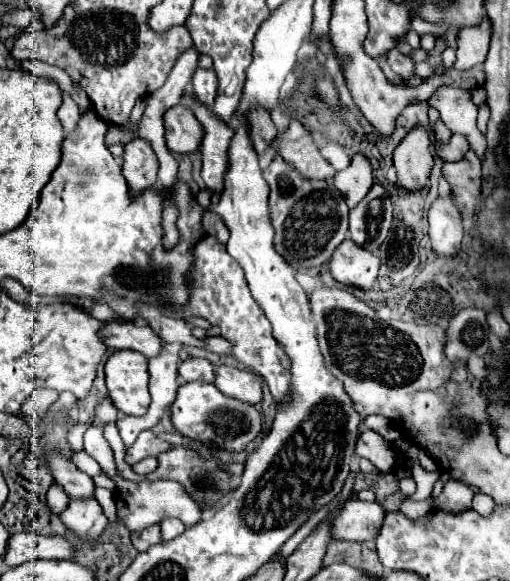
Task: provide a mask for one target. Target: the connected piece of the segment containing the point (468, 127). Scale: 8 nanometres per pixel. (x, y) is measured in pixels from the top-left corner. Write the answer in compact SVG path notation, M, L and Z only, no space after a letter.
M440 86L432 94L428 104L440 112L440 118L448 126L450 132L458 132L458 134L466 136L470 146L476 144L474 146L476 154L480 158L484 156L486 146L482 146L482 144L486 144L486 138L476 128L478 108L470 98L470 90L462 90L462 88L454 88L454 86Z

